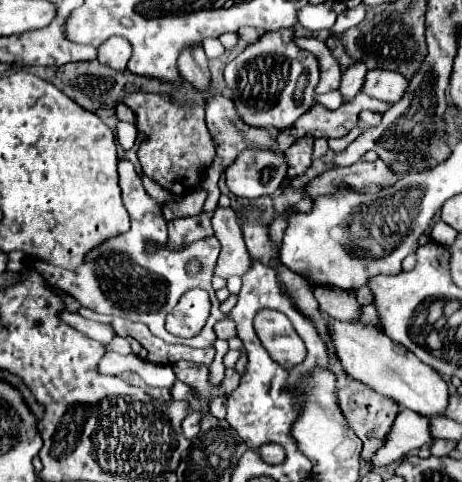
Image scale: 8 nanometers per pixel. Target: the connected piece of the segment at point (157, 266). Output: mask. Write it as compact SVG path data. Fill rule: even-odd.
M119 159L117 167L119 167L119 185L123 189L123 205L127 207L127 213L131 217L131 229L123 235L117 235L115 239L107 239L107 243L99 243L101 247L89 251L83 265L79 265L73 271L49 269L49 263L43 263L41 259L31 259L31 267L49 285L69 293L83 307L89 307L105 315L125 317L129 321L141 321L149 327L149 331L155 337L167 343L189 345L189 347L211 347L213 341L217 339L213 325L219 319L223 319L223 313L219 311L219 301L215 297L215 289L211 287L213 267L219 257L219 241L215 237L209 237L187 245L183 251L167 251L167 223L161 215L161 207L149 199L149 195L141 185L141 177L135 173L135 167L133 163L129 163L129 159ZM147 243L153 243L157 247L155 253L145 251ZM191 259L199 259L199 263L203 263L203 271L199 271L199 275L187 275L187 263L191 263ZM193 287L205 289L211 297L211 315L207 319L207 325L193 339L171 337L165 331L165 317L177 305L179 297Z

